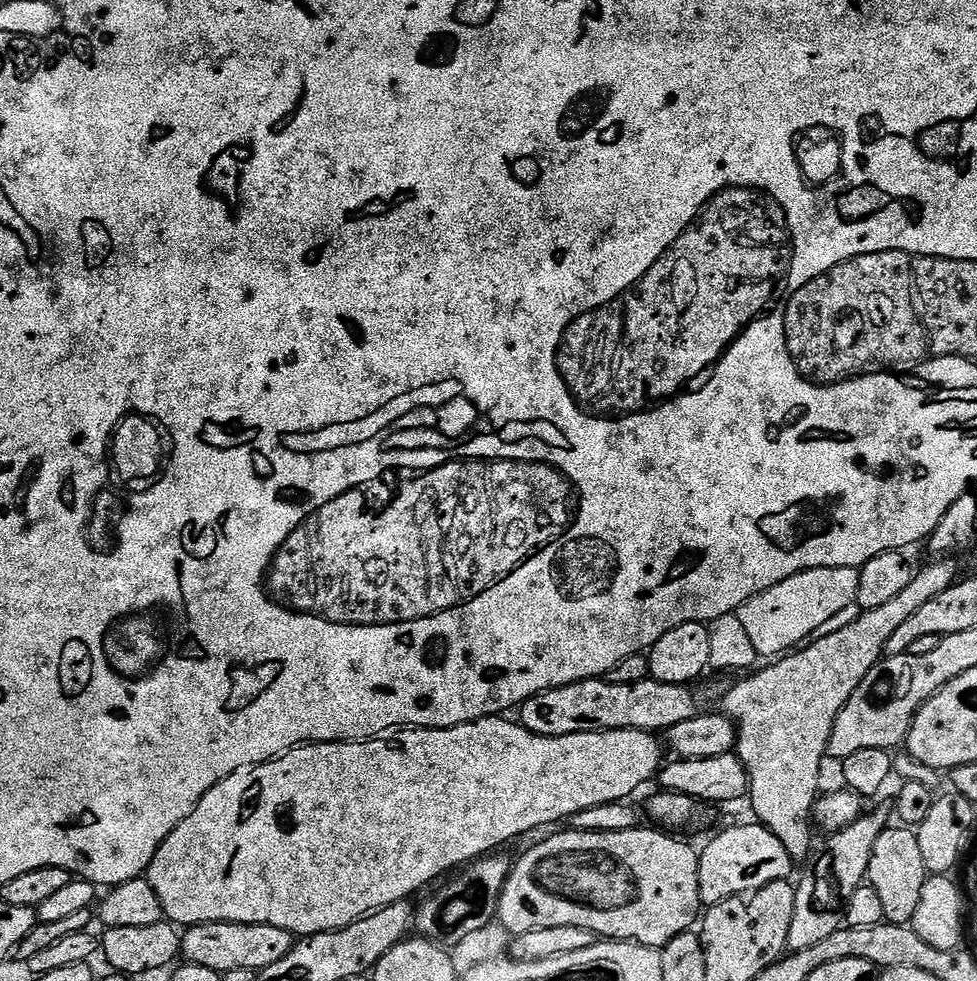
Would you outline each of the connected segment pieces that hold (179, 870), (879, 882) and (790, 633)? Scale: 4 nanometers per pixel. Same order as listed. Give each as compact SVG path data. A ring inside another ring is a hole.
M488 716L485 720L475 720L473 724L453 728L406 728L387 738L305 744L299 748L291 748L283 756L268 760L265 764L238 770L230 774L230 778L218 782L218 786L214 786L214 790L206 793L202 802L194 806L194 814L190 814L186 822L178 825L170 834L170 838L166 838L166 842L162 842L158 854L154 854L150 862L146 878L150 886L154 886L154 894L158 894L158 902L162 902L165 917L177 926L265 924L278 926L278 930L286 930L296 938L333 932L350 926L354 921L394 902L415 897L414 894L419 888L427 889L441 878L447 877L453 870L470 864L481 856L503 849L500 847L510 843L515 836L524 836L535 828L544 828L547 824L558 823L559 820L567 821L574 814L590 810L594 806L627 801L631 792L638 791L651 776L653 779L662 767L662 744L656 740L659 739L653 733L637 728L579 732L565 736L539 736L523 728L519 722L512 721L511 724L508 718Z
M907 826L885 828L878 842L874 842L874 854L870 854L866 880L882 901L887 923L911 925L914 910L918 910L918 901L922 899L922 886L928 881L929 875L926 862L922 862L922 849L918 846L915 831Z
M852 567L811 568L747 600L735 616L745 627L758 656L772 660L805 643L823 623L856 603L859 577L859 569Z

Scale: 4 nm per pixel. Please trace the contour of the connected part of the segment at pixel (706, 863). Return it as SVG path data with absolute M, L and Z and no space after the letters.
M759 822L736 824L725 832L720 832L699 853L698 890L701 905L720 904L735 896L745 896L747 892L757 892L772 882L788 880L794 861L792 855L782 846L782 842L769 828Z

